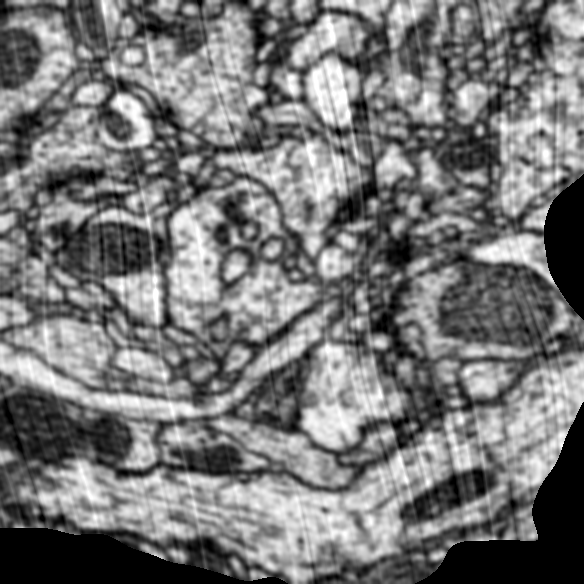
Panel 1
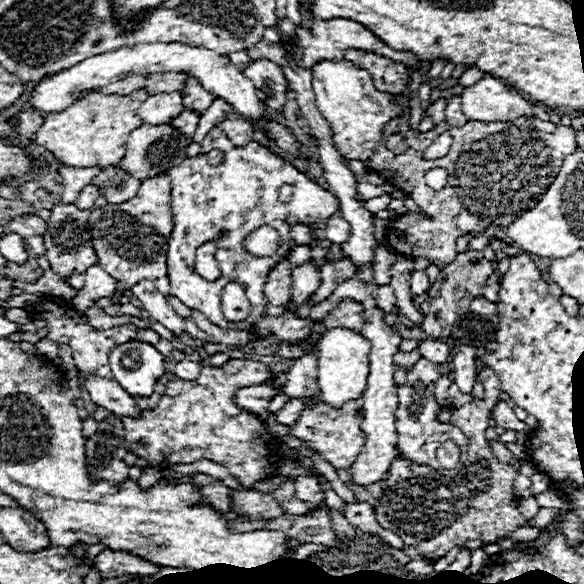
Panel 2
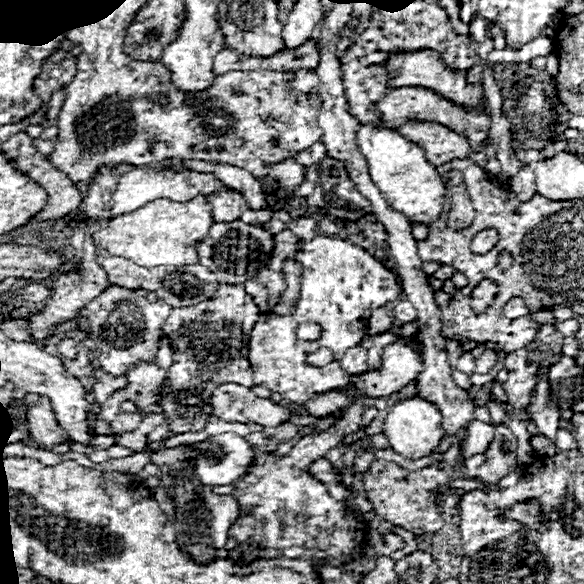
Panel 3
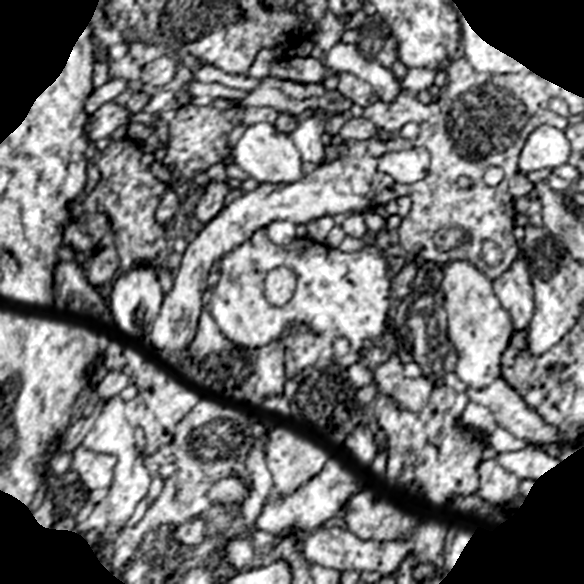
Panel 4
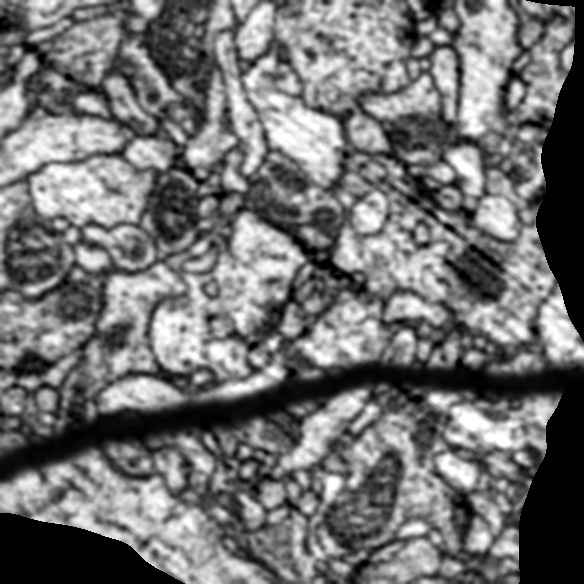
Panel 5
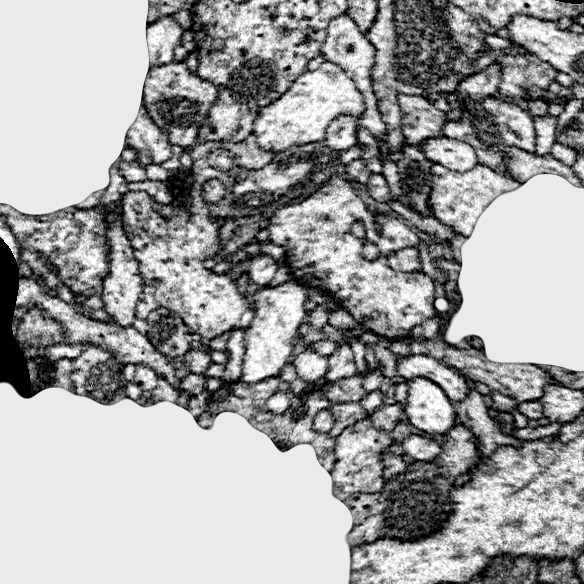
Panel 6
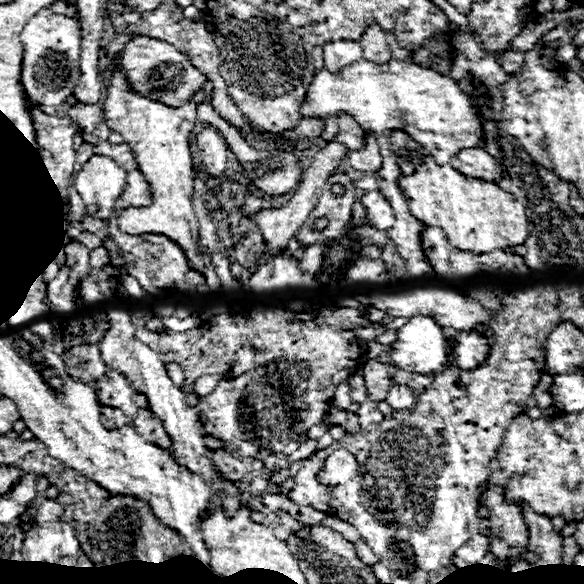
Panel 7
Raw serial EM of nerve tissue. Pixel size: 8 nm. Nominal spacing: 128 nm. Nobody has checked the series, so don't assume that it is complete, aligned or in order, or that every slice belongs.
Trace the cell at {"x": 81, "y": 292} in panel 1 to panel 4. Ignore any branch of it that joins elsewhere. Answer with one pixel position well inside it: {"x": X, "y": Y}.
{"x": 321, "y": 398}

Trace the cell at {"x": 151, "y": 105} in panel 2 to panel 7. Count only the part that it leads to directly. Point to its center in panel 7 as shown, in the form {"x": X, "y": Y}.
{"x": 474, "y": 163}

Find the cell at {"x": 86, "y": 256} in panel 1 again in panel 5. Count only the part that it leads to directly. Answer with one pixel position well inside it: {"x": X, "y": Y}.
{"x": 120, "y": 343}

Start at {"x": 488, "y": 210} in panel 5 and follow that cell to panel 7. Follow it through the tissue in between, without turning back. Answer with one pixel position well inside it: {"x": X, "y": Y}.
{"x": 99, "y": 183}

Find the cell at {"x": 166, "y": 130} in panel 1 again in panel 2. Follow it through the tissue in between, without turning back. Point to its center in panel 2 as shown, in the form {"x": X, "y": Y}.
{"x": 186, "y": 370}

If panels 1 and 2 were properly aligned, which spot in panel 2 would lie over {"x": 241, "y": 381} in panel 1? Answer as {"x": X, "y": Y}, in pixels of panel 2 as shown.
{"x": 247, "y": 111}

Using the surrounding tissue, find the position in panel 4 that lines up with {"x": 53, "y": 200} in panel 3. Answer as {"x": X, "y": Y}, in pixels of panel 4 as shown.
{"x": 297, "y": 550}

